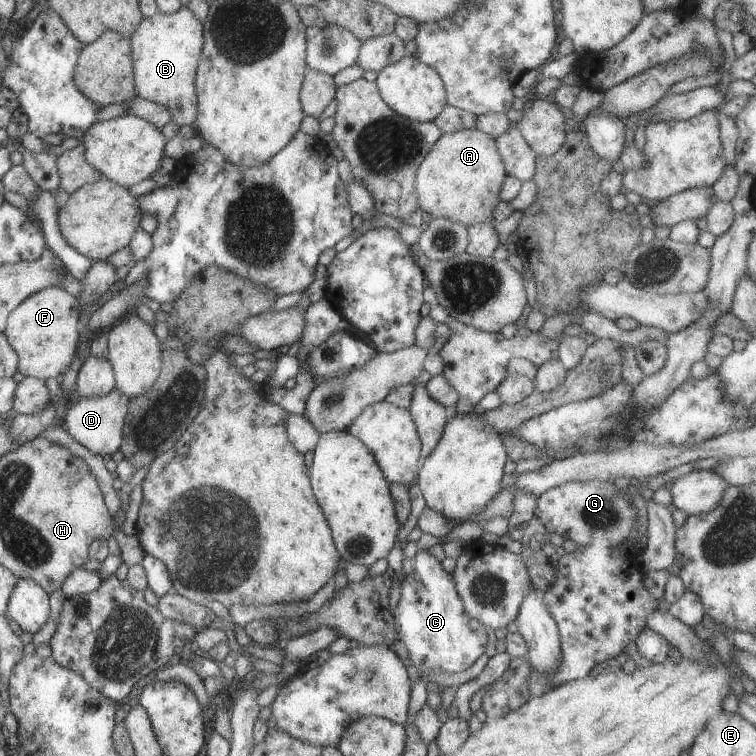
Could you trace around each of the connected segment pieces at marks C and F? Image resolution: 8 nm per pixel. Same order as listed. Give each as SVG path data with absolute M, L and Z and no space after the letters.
M428 550L418 551L413 562L413 574L405 576L401 584L402 597L392 609L399 640L406 645L410 663L420 674L439 670L464 672L486 653L487 629L478 620L468 617L457 594L453 574L446 572Z
M61 286L47 287L29 298L26 298L11 314L7 321L4 335L10 347L19 359L17 372L25 377L35 377L46 381L49 378L61 379L77 354L79 346L78 320L81 316L81 305L73 293L67 292Z

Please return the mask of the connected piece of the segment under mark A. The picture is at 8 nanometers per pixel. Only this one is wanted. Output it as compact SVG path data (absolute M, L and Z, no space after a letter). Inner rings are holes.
M460 130L456 133L444 133L434 147L423 158L415 175L415 194L427 219L446 218L468 228L477 223L493 223L494 210L501 202L500 192L506 172L498 155L495 140L488 134L475 130Z

